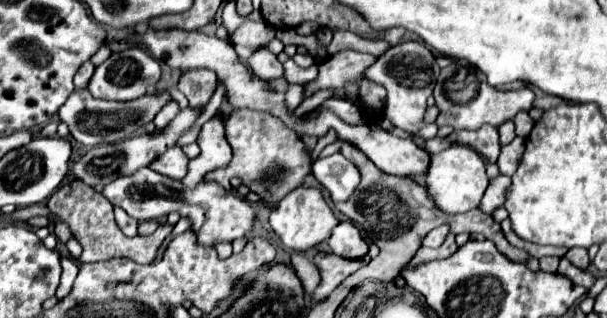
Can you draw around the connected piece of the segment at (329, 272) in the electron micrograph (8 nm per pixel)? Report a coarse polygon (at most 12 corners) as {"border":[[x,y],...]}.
{"border":[[329,252],[317,254],[321,286],[319,302],[343,278],[353,274],[363,260],[341,258]]}

